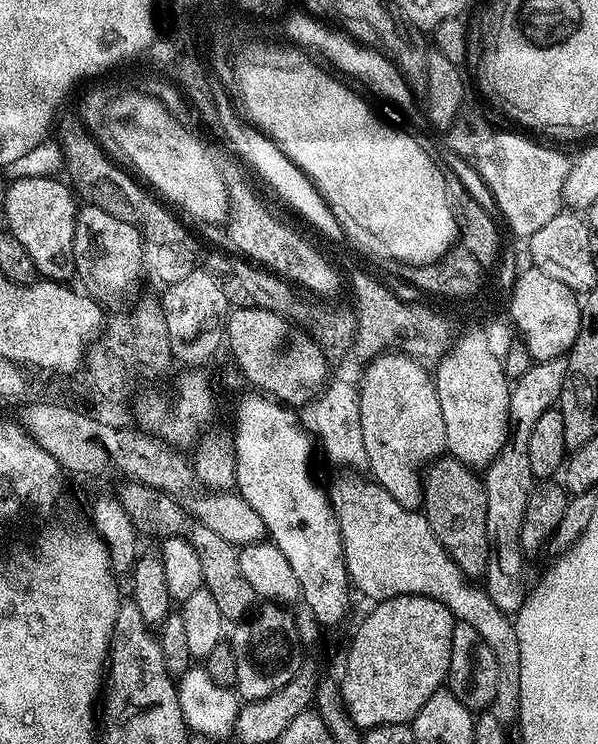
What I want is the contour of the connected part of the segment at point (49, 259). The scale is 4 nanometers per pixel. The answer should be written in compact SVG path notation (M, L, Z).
M22 176L13 179L4 200L4 216L8 219L7 231L11 232L14 238L18 238L22 246L26 246L30 258L34 258L37 273L49 280L68 282L73 279L76 270L72 243L78 200L73 189L61 180L51 176Z

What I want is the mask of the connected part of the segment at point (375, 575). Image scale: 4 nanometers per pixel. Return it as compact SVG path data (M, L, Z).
M364 474L352 475L356 476L338 477L330 487L330 499L342 534L344 561L351 587L357 593L360 591L362 595L369 596L372 602L389 600L395 596L429 596L434 598L434 602L442 602L442 606L446 606L446 610L450 610L459 623L474 626L474 630L478 630L478 634L482 634L482 638L486 638L494 650L494 658L498 658L498 694L490 710L498 722L511 725L511 720L513 723L520 715L520 647L513 617L498 610L483 587L473 582L460 569L458 562L450 558L442 542L438 542L434 530L430 530L430 522L424 517L423 511L406 510L398 506L398 502L394 502L394 498L390 498L390 494L386 494L386 490L382 490L375 480Z

